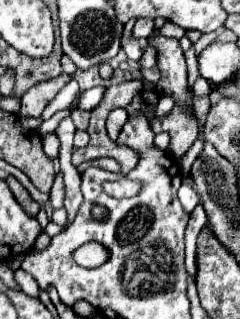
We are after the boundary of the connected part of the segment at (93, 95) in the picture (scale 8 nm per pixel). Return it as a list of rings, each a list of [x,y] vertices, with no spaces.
[[[92,87],[88,91],[82,93],[82,97],[78,99],[78,109],[82,111],[94,111],[98,107],[98,103],[104,99],[104,93],[106,93],[106,87]]]

